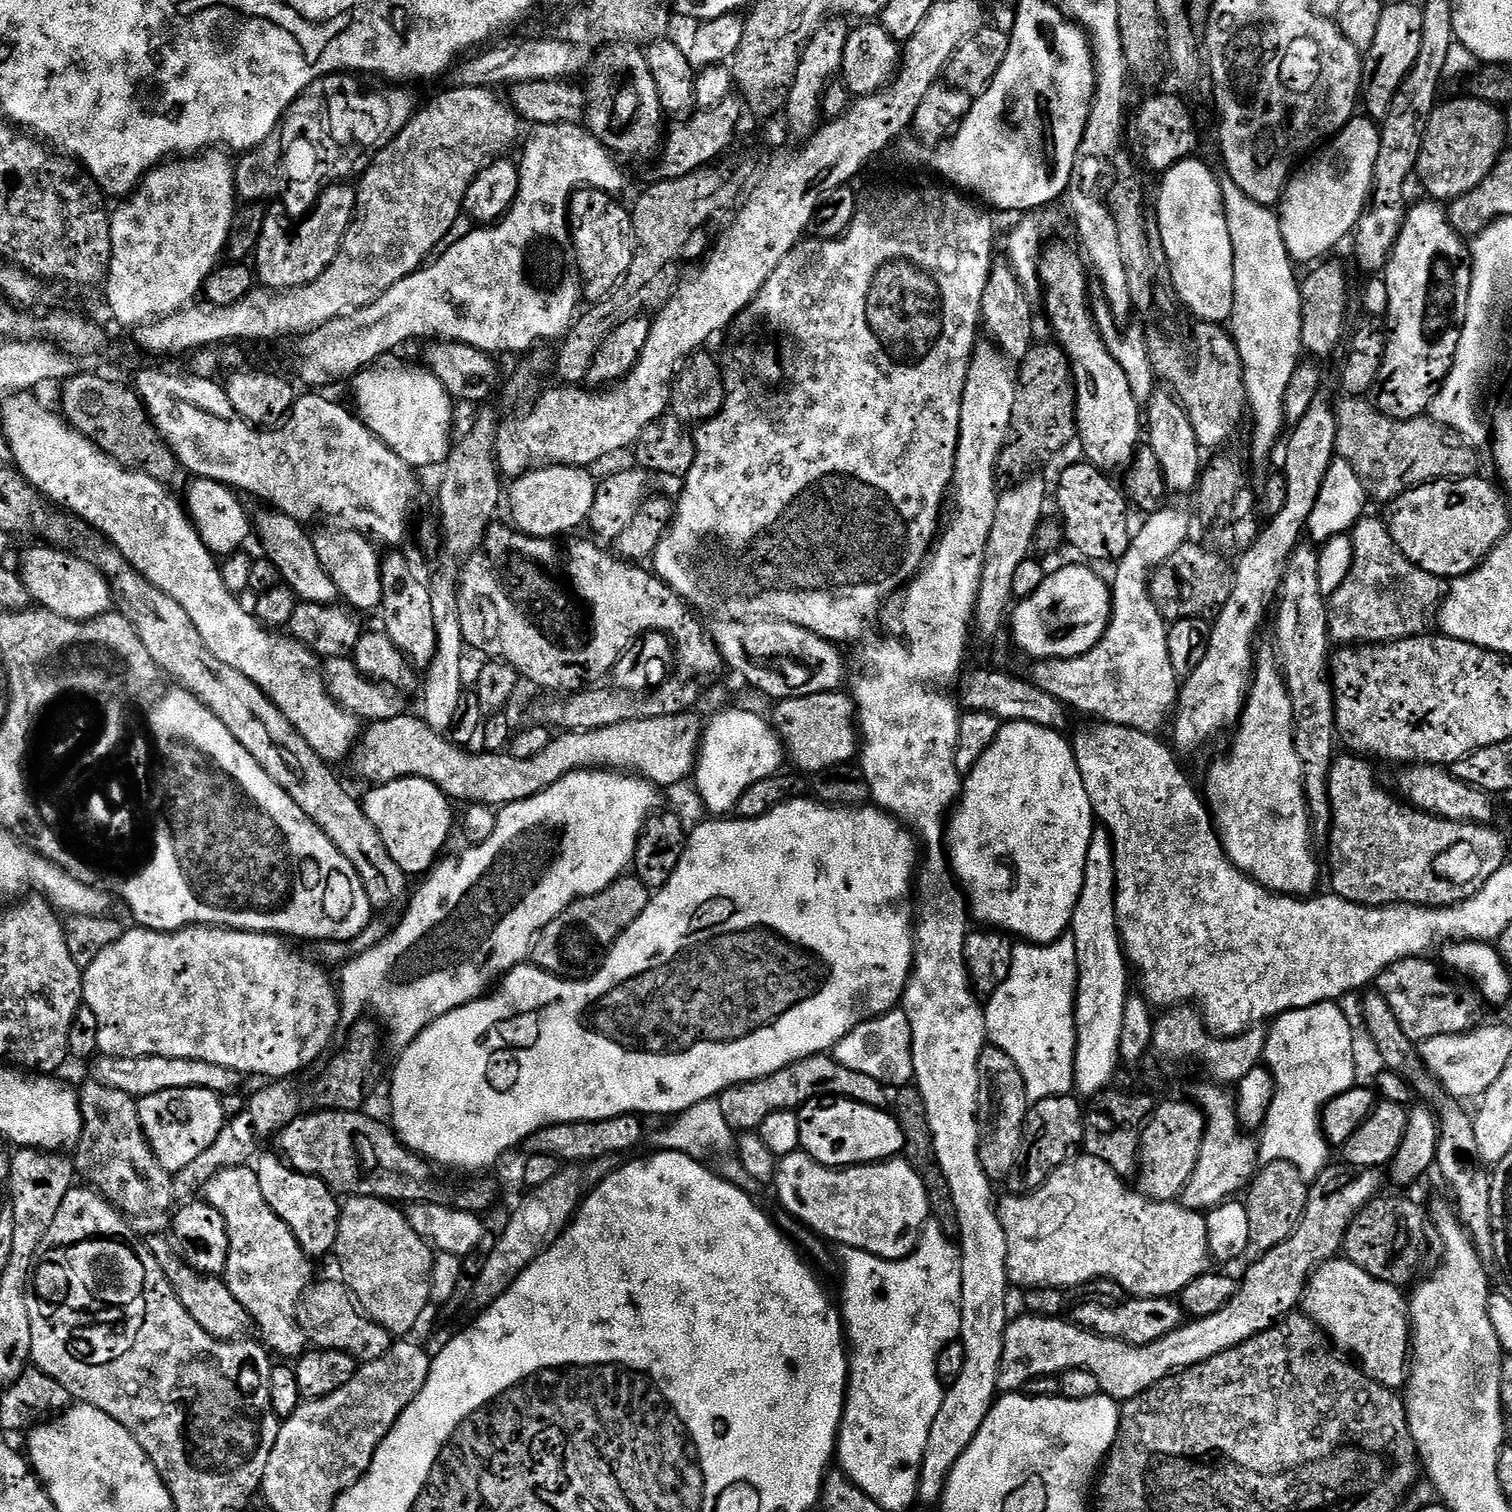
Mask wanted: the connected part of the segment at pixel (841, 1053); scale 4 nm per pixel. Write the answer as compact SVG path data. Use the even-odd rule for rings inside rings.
M893 1010L880 1017L865 1020L835 1045L832 1055L850 1070L858 1070L886 1084L908 1083L913 1079L913 1042L909 1018L902 1010Z

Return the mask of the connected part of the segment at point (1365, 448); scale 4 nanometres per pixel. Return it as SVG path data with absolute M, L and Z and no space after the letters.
M1364 402L1357 404L1360 405L1342 416L1339 439L1352 440L1351 459L1371 495L1373 492L1378 499L1391 502L1406 490L1435 480L1461 480L1477 475L1476 452L1461 433L1424 414L1412 420L1395 420L1383 416L1375 407L1367 408Z

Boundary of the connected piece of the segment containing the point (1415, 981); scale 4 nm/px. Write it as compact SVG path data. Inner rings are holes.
M1410 956L1392 965L1379 977L1379 991L1388 1000L1393 1014L1403 1023L1404 1031L1412 1038L1458 1035L1471 1031L1485 1019L1486 1001L1479 991L1447 980L1445 969L1437 964L1431 964L1428 958Z

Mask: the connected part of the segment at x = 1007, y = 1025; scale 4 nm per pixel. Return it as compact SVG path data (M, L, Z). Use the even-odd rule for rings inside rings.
M1065 933L1049 944L1020 942L1012 949L1010 975L985 1005L989 1043L1014 1059L1026 1082L1029 1103L1042 1098L1069 1095L1075 1087L1078 1023L1076 1000L1079 993L1079 961L1073 933Z

